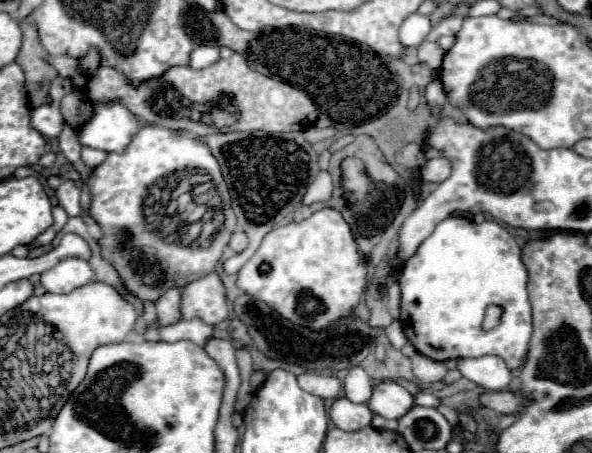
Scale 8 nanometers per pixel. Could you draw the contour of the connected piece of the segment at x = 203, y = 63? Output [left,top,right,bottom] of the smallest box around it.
[189,46,219,70]

